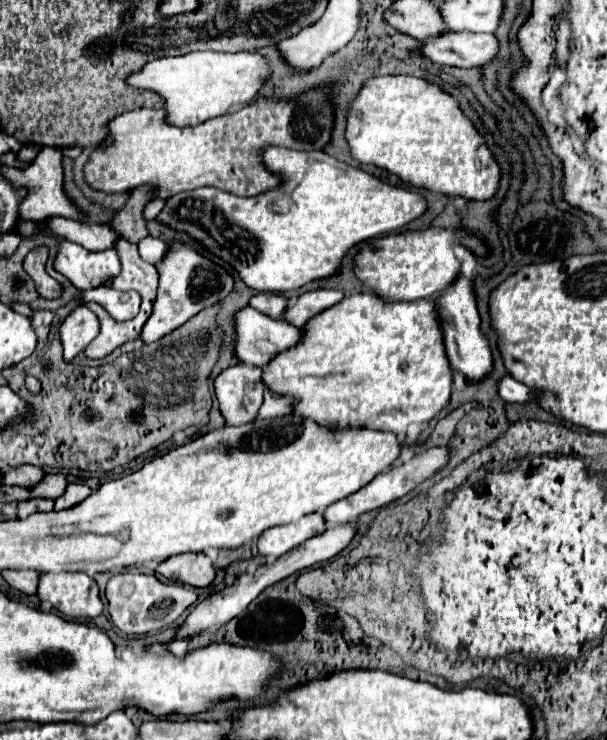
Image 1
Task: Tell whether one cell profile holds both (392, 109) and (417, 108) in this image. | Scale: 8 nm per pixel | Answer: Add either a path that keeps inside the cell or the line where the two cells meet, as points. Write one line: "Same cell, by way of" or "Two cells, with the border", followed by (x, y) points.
Same cell, by way of (393, 108)

